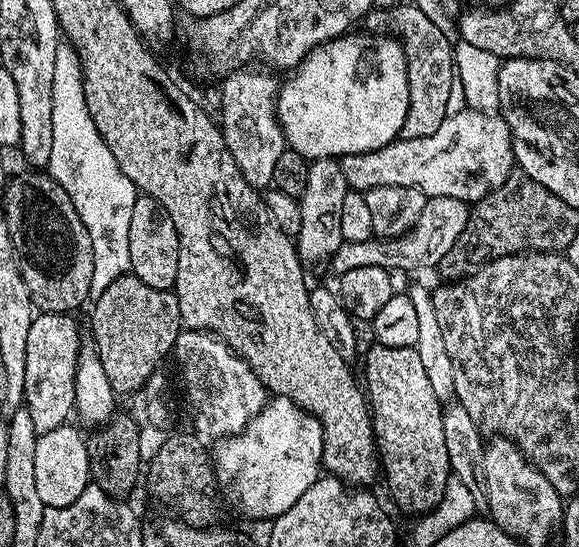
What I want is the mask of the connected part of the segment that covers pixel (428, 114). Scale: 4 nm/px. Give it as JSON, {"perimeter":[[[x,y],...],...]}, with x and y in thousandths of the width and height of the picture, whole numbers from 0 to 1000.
{"perimeter":[[[703,31],[698,42],[689,40],[686,46],[699,49],[699,68],[703,68],[703,97],[706,97],[705,122],[705,177],[706,196],[705,210],[698,218],[696,236],[691,252],[699,256],[717,256],[720,250],[741,250],[751,243],[753,236],[762,232],[763,221],[777,212],[779,190],[782,181],[782,93],[775,88],[775,79],[769,73],[769,64],[758,44],[750,33],[744,35],[715,35]]]}

